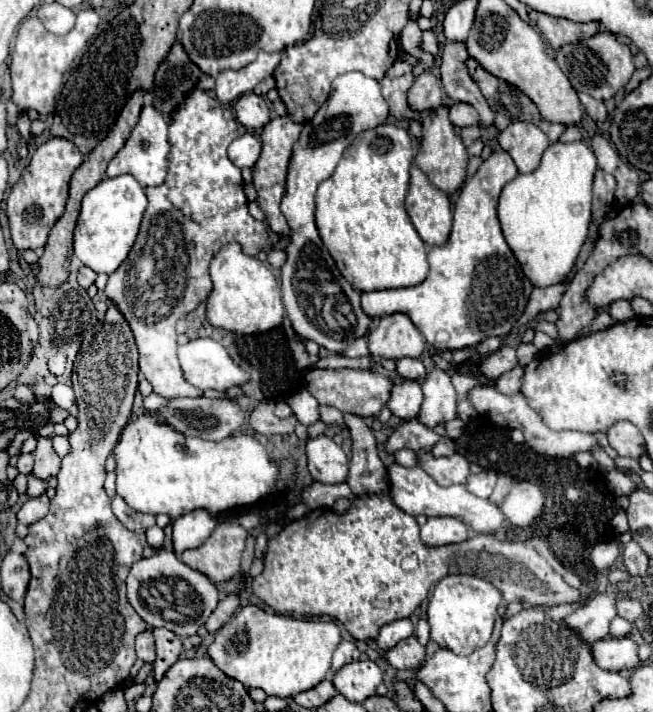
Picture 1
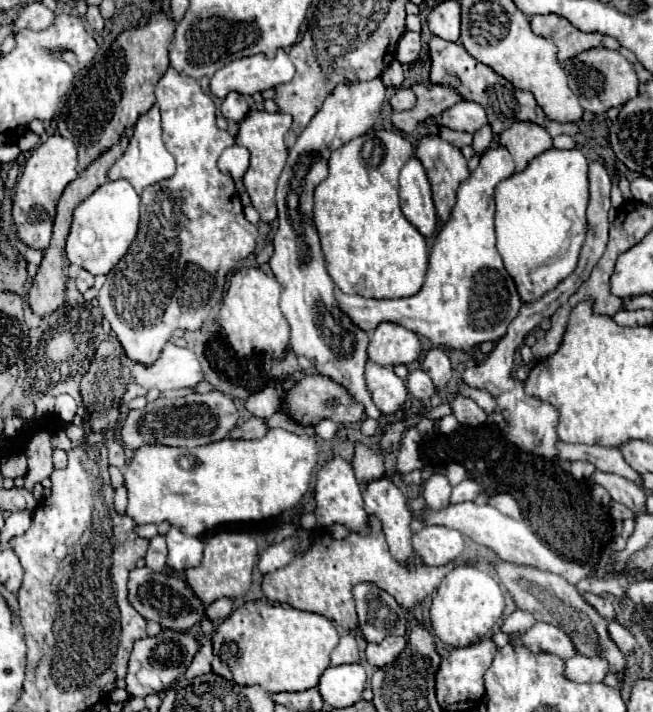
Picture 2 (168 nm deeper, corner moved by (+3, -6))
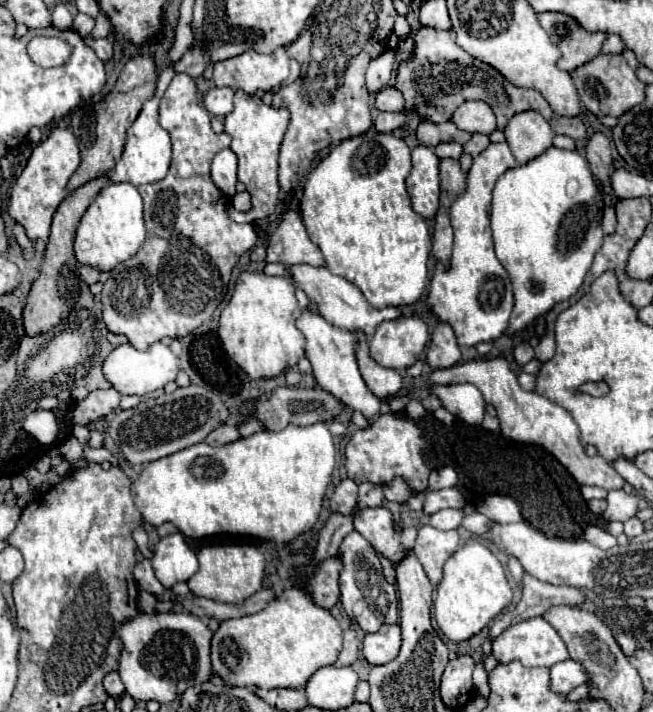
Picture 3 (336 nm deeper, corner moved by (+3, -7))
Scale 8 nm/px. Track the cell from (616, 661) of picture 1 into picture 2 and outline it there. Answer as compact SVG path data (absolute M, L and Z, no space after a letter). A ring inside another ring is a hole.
M574 655L566 661L566 677L576 681L576 683L588 683L588 681L604 681L608 675L608 665L606 659L596 655L596 657L586 657L586 655Z

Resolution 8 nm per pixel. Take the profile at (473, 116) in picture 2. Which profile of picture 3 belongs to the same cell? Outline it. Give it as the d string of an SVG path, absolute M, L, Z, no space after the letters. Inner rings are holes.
M472 100L472 102L464 102L462 106L458 106L452 122L460 130L466 130L470 134L478 132L478 134L488 136L496 130L496 116L492 108L482 100Z

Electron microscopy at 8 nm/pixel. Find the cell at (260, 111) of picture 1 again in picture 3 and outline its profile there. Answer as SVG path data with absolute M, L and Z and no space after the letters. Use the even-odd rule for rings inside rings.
M212 86L204 92L204 106L214 116L226 116L232 110L232 96L234 96L232 88Z

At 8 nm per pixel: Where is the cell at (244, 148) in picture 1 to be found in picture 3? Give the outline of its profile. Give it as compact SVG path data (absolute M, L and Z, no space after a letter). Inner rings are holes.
M226 148L226 150L220 150L214 160L212 160L212 166L210 166L210 174L212 174L212 180L214 184L218 186L218 190L222 190L222 194L226 194L230 200L234 198L236 194L236 154Z

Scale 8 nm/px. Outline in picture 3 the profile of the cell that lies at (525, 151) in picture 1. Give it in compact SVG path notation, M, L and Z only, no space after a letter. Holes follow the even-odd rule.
M536 110L514 114L504 128L504 134L518 164L526 164L528 160L540 156L546 148L552 146L556 136L548 120Z

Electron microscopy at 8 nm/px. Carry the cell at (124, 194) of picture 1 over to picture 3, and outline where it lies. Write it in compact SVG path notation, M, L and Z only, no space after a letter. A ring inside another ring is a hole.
M110 182L108 186L102 188L98 198L90 204L90 208L86 210L86 214L78 224L76 242L74 242L76 260L80 264L94 266L100 272L112 270L120 262L132 258L142 248L144 236L146 236L146 226L142 216L142 196L138 188L132 184Z

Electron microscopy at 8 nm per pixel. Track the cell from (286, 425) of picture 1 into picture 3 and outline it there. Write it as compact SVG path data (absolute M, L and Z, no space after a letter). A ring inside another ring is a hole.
M222 424L222 426L218 426L216 430L212 430L212 432L204 438L204 442L210 444L210 446L222 446L222 444L234 442L234 440L238 440L238 438L240 438L240 434L238 434L238 428L236 428L236 426L232 426L232 424Z

